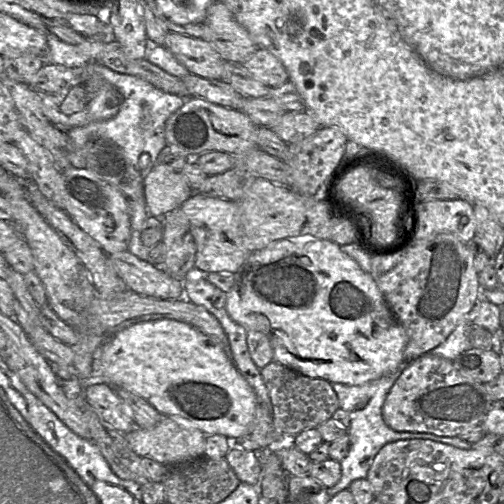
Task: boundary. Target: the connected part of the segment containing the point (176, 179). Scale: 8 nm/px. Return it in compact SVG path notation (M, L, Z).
M155 163L143 179L147 210L157 218L178 209L192 193L181 171L165 165Z

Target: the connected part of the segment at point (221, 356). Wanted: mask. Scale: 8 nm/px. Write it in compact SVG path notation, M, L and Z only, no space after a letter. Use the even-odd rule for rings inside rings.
M177 320L137 321L114 333L94 352L92 377L95 381L125 389L143 398L163 416L179 424L190 424L205 436L226 436L232 445L246 433L255 417L256 394L226 355L222 345L192 325Z

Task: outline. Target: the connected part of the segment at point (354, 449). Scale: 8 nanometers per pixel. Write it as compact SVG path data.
M404 361L403 365L395 372L359 386L332 383L332 387L337 394L340 409L349 414L350 424L347 428L349 450L347 455L340 461L340 480L333 487L327 489L327 493L330 498L339 492L348 489L350 484L355 480L366 478L376 454L385 444L389 442L409 439L426 439L448 444L462 450L472 449L472 444L462 440L458 436L444 437L431 433L398 432L386 425L382 417L382 407L388 392L401 374L405 365L406 363Z

